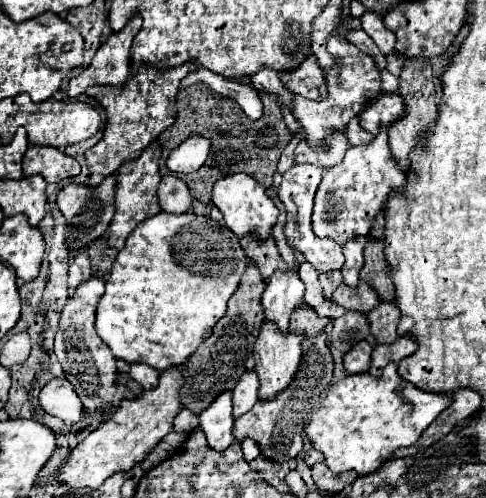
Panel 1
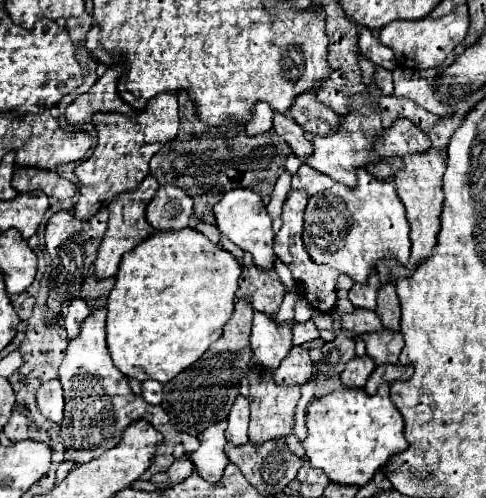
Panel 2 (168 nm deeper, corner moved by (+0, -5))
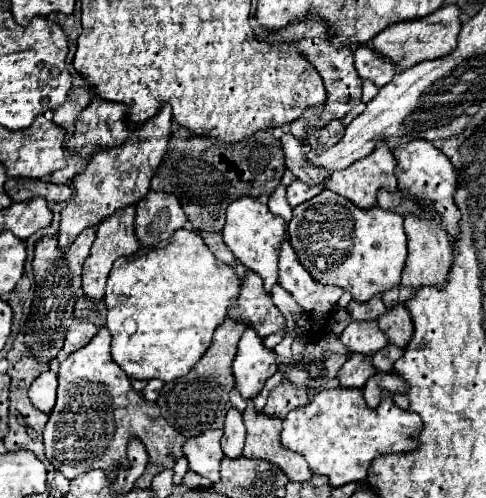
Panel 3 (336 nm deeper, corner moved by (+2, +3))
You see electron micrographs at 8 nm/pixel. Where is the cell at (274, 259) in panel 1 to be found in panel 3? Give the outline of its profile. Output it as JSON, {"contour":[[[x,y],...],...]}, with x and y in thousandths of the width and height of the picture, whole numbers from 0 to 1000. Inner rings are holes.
{"contour":[[[519,542],[506,546],[494,590],[486,598],[486,614],[469,622],[469,635],[502,643],[506,651],[523,651],[527,667],[543,679],[584,655],[584,635],[560,606],[560,590],[543,582],[539,558]]]}

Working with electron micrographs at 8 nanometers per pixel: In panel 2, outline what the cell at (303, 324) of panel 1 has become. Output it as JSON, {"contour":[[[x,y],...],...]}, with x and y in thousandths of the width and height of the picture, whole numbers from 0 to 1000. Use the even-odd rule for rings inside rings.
{"contour":[[[609,695],[593,707],[576,739],[564,747],[564,763],[576,775],[601,775],[601,771],[621,775],[642,759],[642,747],[646,747],[646,735],[634,703],[626,703],[621,695]]]}

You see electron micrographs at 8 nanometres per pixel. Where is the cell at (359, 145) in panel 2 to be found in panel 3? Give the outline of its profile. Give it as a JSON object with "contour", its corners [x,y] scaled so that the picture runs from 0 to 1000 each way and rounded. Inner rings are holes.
{"contour":[[[786,281],[774,289],[765,309],[733,321],[712,341],[679,345],[679,357],[671,361],[671,378],[712,394],[728,410],[741,410],[741,418],[761,418],[774,410],[778,378],[794,373],[815,382],[815,369],[811,313]]]}

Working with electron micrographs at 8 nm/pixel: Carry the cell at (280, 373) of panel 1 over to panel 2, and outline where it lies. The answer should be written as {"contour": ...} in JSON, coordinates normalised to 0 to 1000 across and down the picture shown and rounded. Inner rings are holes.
{"contour":[[[510,751],[514,763],[514,859],[510,876],[519,892],[543,892],[551,884],[572,884],[584,880],[593,904],[605,908],[609,920],[626,920],[626,900],[617,884],[601,871],[605,859],[605,823],[617,803],[617,775],[572,775],[556,751]]]}

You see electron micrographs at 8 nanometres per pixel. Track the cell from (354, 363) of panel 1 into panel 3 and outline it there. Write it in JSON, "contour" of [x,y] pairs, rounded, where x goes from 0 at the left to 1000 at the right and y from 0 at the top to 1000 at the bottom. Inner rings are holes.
{"contour":[[[720,711],[712,731],[695,747],[700,775],[708,779],[749,779],[753,763],[770,751],[770,735],[761,727],[761,715],[745,711]]]}

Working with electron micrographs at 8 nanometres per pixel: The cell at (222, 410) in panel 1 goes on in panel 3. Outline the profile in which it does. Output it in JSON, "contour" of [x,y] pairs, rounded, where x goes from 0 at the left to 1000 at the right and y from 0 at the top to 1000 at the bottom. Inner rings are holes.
{"contour":[[[428,863],[416,876],[387,880],[383,892],[374,896],[379,916],[387,920],[391,944],[399,944],[403,952],[412,952],[436,968],[453,968],[449,936],[461,916],[461,908],[453,900],[457,871],[461,871],[457,863]]]}

